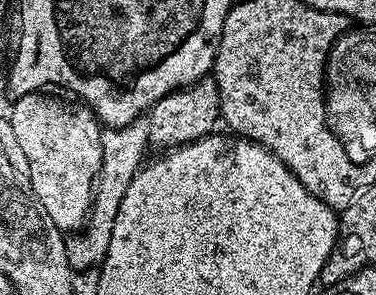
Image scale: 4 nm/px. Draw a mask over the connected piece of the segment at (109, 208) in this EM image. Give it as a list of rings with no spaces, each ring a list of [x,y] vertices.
[[[141,120],[133,121],[127,125],[117,127],[106,127],[102,131],[102,166],[98,172],[98,179],[94,191],[94,204],[88,214],[88,220],[85,222],[84,230],[86,234],[82,237],[82,250],[78,253],[78,261],[82,265],[97,266],[102,258],[106,255],[106,248],[112,239],[112,227],[116,223],[116,215],[120,211],[120,203],[124,199],[124,195],[128,191],[128,187],[132,183],[132,179],[137,175],[138,170],[144,164],[144,158],[147,156],[146,148],[151,148],[149,124],[143,123]]]

